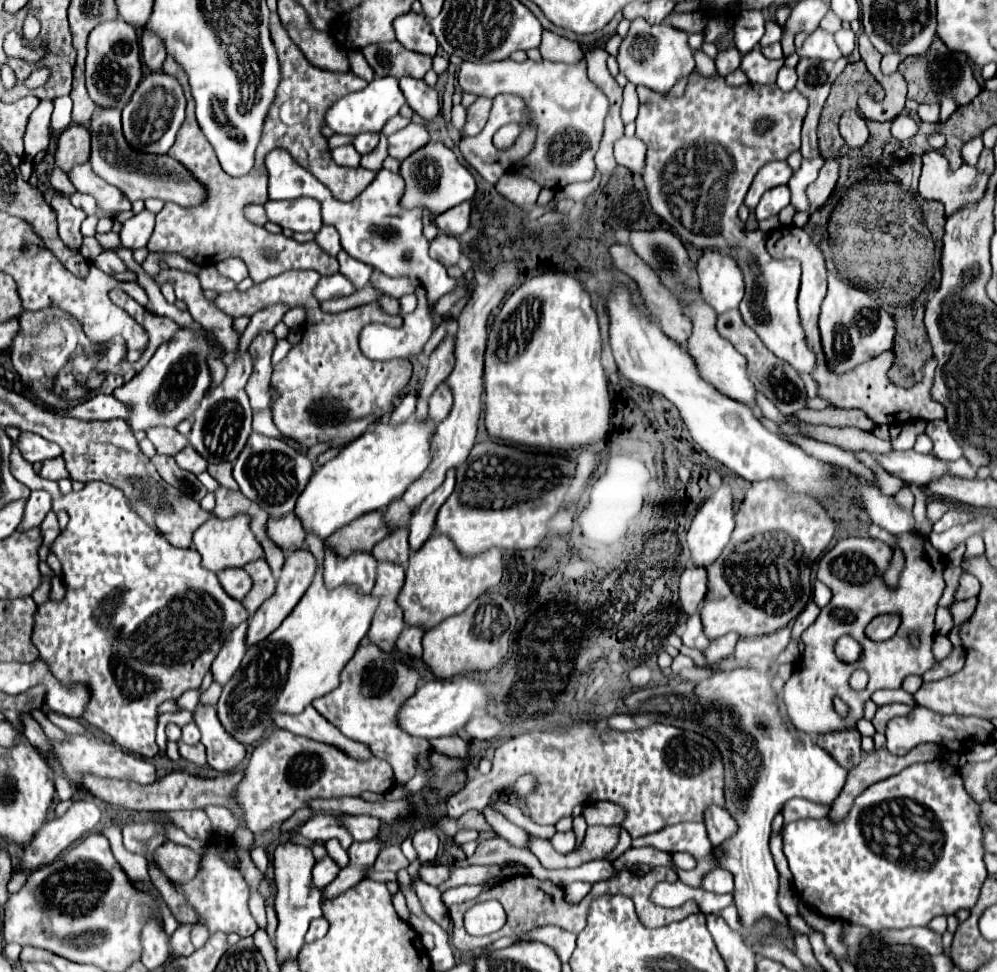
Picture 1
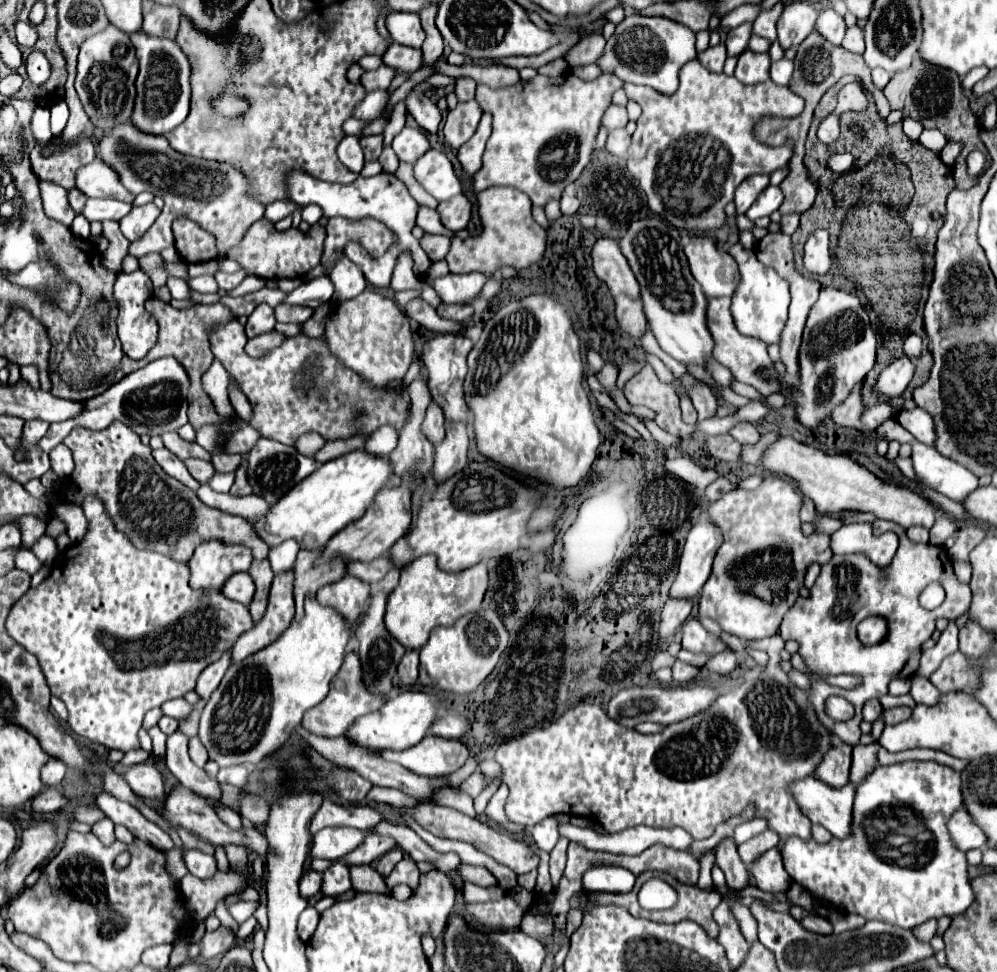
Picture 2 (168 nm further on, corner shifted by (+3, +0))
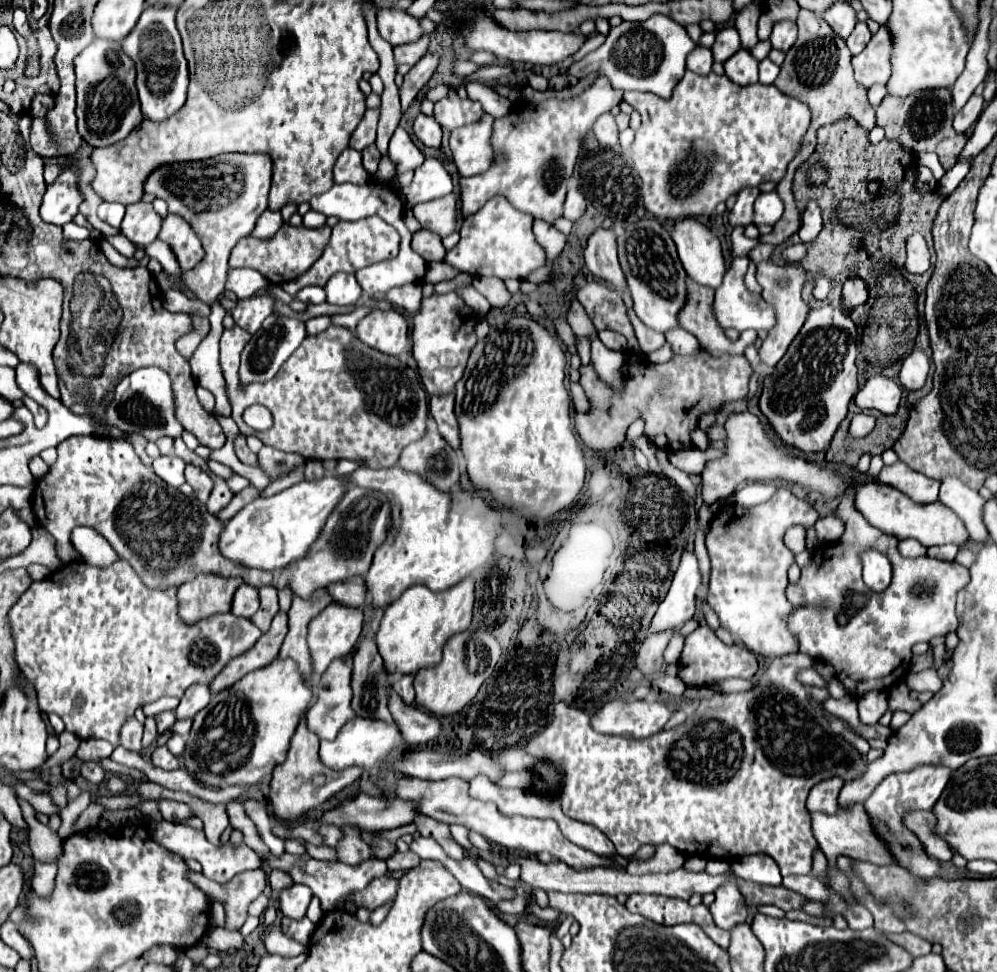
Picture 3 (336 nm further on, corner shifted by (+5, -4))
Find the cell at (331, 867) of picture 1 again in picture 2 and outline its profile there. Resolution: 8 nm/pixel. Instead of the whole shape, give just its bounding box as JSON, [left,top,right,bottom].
[300,872,322,898]

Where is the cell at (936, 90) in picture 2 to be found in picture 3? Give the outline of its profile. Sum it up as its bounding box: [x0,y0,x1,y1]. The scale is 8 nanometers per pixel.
[876,88,968,170]

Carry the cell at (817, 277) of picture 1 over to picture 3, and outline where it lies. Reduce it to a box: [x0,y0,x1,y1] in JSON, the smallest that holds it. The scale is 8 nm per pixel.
[756,260,810,368]

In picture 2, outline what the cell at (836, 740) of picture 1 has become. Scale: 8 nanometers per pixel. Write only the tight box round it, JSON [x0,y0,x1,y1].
[816,740,852,788]

